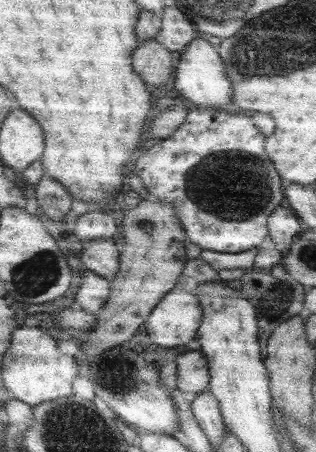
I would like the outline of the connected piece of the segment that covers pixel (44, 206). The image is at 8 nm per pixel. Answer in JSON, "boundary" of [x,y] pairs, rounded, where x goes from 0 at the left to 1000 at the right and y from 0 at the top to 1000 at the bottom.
{"boundary":[[[136,392],[111,409],[111,440],[123,454],[123,467],[149,476],[168,493],[206,493],[206,476],[225,467],[225,445],[231,436],[193,414],[180,400]]]}

